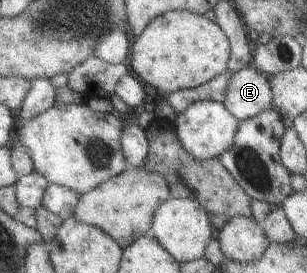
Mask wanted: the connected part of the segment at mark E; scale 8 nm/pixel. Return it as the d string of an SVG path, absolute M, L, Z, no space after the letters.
M248 65L231 75L221 104L242 121L272 109L271 101L271 85L267 77Z

